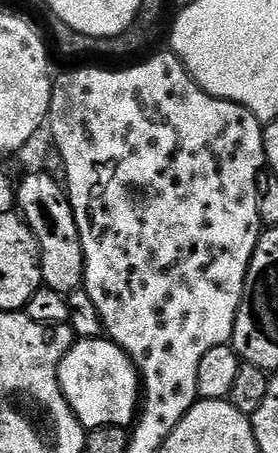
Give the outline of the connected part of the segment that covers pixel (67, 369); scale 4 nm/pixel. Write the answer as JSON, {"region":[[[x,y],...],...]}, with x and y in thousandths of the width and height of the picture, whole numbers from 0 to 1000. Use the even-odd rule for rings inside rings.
{"region":[[[284,748],[212,804],[212,852],[299,945],[468,940],[507,901],[507,834],[468,784],[396,748]]]}

